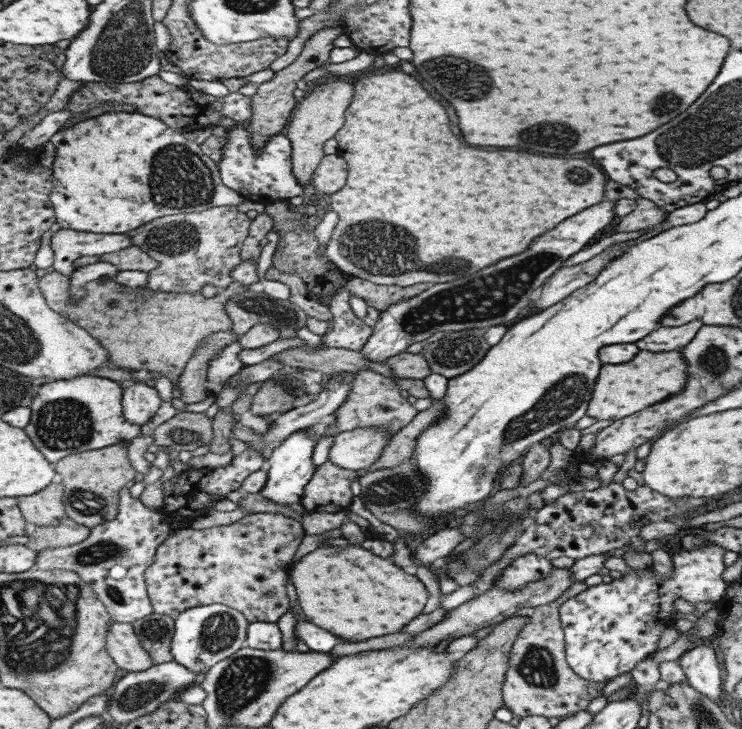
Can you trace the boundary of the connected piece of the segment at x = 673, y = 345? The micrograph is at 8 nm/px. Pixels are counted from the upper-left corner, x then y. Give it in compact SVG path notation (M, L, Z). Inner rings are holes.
M697 319L687 322L685 326L663 327L653 330L645 338L637 340L635 346L639 350L649 350L649 352L669 352L669 350L682 349L699 330L702 322Z

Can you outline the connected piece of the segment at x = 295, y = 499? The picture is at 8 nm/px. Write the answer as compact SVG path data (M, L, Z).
M295 430L289 434L277 447L274 448L269 457L265 460L266 478L265 485L261 487L261 497L273 500L277 504L297 504L303 496L303 488L311 478L315 468L311 453L316 444L317 438L310 439L307 430Z

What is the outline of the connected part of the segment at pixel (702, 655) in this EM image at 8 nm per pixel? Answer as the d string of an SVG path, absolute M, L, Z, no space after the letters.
M711 643L697 644L679 656L678 664L687 683L711 700L725 701L719 678L719 662Z

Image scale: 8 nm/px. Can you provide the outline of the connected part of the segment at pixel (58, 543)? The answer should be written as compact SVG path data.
M69 518L59 520L55 526L35 526L35 524L25 524L25 535L29 536L29 541L35 542L35 552L43 551L47 547L61 547L77 544L89 534L89 527L77 524Z

